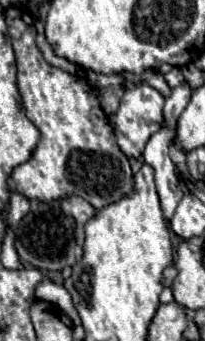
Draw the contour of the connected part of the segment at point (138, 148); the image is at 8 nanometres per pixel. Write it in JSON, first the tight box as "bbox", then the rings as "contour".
{"bbox":[113,83,165,159],"contour":[[[147,83],[125,91],[125,95],[119,103],[119,109],[113,115],[113,125],[121,133],[121,135],[117,135],[119,137],[119,147],[127,157],[133,157],[133,159],[143,157],[143,149],[145,149],[147,141],[151,139],[151,135],[165,125],[163,103],[165,103],[165,97],[155,87],[151,87]]]}

